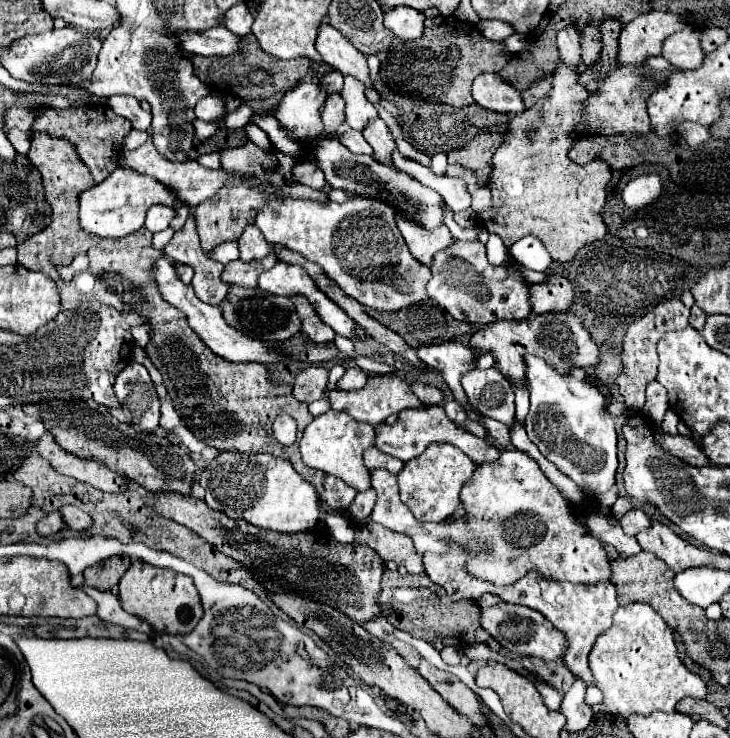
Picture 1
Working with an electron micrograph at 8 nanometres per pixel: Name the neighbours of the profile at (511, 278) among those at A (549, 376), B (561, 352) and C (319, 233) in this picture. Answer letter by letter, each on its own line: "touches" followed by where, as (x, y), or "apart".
A: apart
B: touches (505, 319)
C: touches (427, 282)

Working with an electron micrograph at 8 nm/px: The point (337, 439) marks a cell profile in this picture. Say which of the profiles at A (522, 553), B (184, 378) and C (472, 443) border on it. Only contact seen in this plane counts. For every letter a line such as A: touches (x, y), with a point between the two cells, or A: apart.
A: touches (370, 479)
B: touches (304, 461)
C: touches (375, 437)

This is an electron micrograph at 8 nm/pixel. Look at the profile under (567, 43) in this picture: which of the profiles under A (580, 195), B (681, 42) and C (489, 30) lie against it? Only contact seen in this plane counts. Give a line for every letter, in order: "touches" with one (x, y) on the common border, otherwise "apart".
A: touches (567, 64)
B: apart
C: apart

